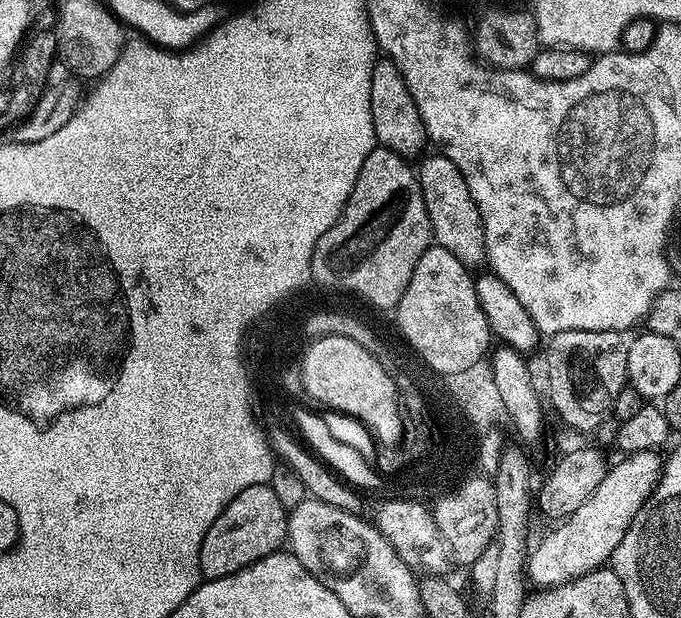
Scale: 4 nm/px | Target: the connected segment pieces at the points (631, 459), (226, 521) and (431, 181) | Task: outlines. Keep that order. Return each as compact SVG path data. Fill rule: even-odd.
M659 451L633 452L625 455L615 465L609 467L606 478L602 478L598 490L574 510L574 514L565 516L555 525L553 532L548 532L540 540L540 545L528 553L526 576L541 589L549 590L557 584L568 584L579 576L590 574L596 568L603 568L609 563L628 527L634 522L638 510L650 498L653 488L660 482L662 456Z
M255 484L238 494L206 530L200 551L200 574L204 580L226 578L254 562L281 551L288 538L288 514L268 484Z
M425 155L419 161L420 168L418 164L422 202L426 202L426 214L430 218L433 241L439 247L450 250L450 254L454 254L454 258L458 258L458 262L466 266L480 263L483 265L486 260L486 242L482 214L478 214L478 206L470 195L470 186L466 186L462 170L458 170L458 166L454 166L454 162L450 162L448 156L435 155Z

